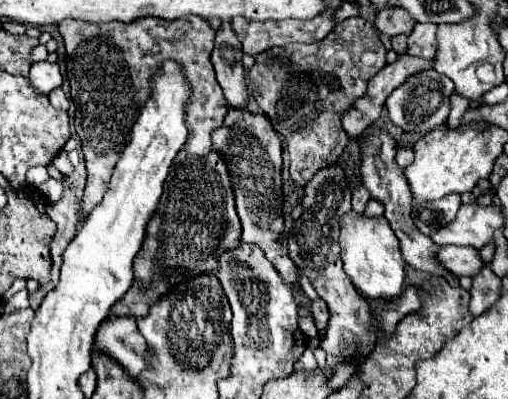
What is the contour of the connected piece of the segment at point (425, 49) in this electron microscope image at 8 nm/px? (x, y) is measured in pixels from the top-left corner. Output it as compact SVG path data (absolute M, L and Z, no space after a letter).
M415 24L413 32L409 34L409 50L407 54L435 58L437 52L437 24Z

